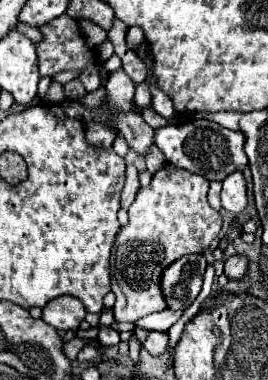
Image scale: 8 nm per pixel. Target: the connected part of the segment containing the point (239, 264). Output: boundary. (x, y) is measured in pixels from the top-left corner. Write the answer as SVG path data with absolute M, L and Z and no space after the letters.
M232 256L226 260L224 274L228 278L242 278L244 272L246 272L246 258L244 256Z

